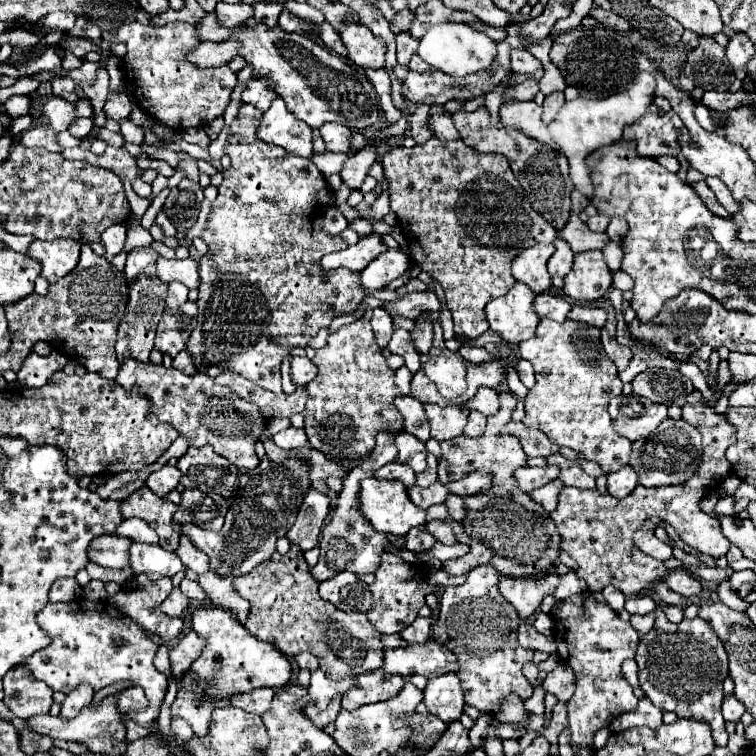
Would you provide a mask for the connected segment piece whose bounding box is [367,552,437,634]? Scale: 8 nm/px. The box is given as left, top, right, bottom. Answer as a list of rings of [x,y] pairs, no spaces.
[[[393,552],[383,554],[383,562],[375,572],[375,582],[369,586],[369,590],[373,592],[375,606],[367,612],[367,616],[369,616],[369,622],[375,624],[375,628],[381,634],[395,634],[407,628],[417,618],[419,608],[425,606],[425,596],[429,592],[437,592],[437,588],[429,586],[425,580],[417,584],[413,580],[413,570],[407,566],[407,562],[395,556]]]

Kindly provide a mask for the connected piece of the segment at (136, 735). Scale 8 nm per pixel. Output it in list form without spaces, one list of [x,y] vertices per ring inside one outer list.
[[[122,716],[121,720],[126,727],[127,741],[143,738],[151,732],[149,728],[143,728],[142,726],[135,724],[135,722],[133,722],[132,720],[129,720],[129,718]]]

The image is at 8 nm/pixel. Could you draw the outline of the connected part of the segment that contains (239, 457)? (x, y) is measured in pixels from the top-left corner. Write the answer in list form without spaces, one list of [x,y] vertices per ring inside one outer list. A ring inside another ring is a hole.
[[[135,360],[121,364],[115,380],[127,390],[141,386],[141,390],[151,400],[151,408],[157,412],[157,418],[171,424],[179,434],[187,436],[189,446],[199,448],[211,444],[219,456],[227,458],[237,468],[257,468],[259,458],[255,456],[253,446],[257,442],[259,430],[263,430],[265,418],[251,402],[235,396],[227,386],[219,386],[203,372],[197,372],[193,378],[189,378],[175,368],[141,364]]]

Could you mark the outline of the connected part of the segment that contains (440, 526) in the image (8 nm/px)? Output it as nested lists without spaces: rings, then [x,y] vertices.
[[[431,520],[431,522],[427,522],[427,528],[429,528],[429,532],[435,534],[435,538],[437,538],[439,542],[443,542],[443,544],[455,544],[455,542],[457,542],[453,530],[449,528],[449,524],[447,524],[445,520]]]

